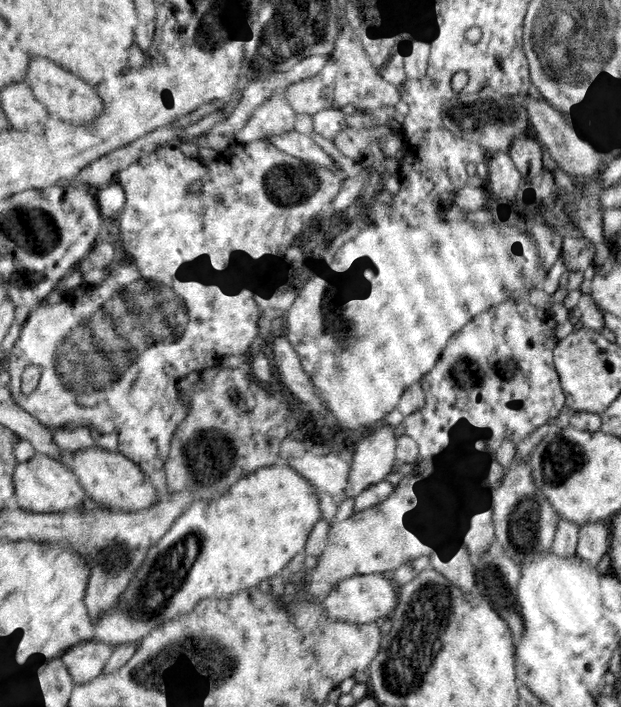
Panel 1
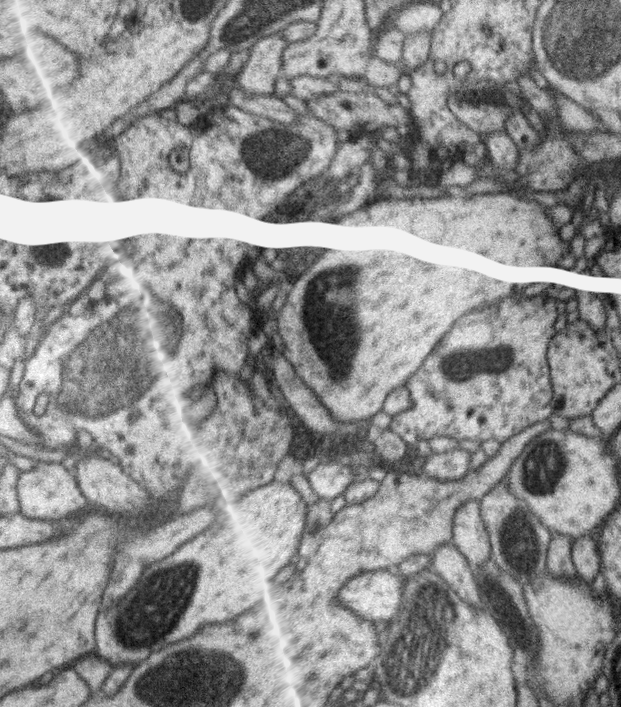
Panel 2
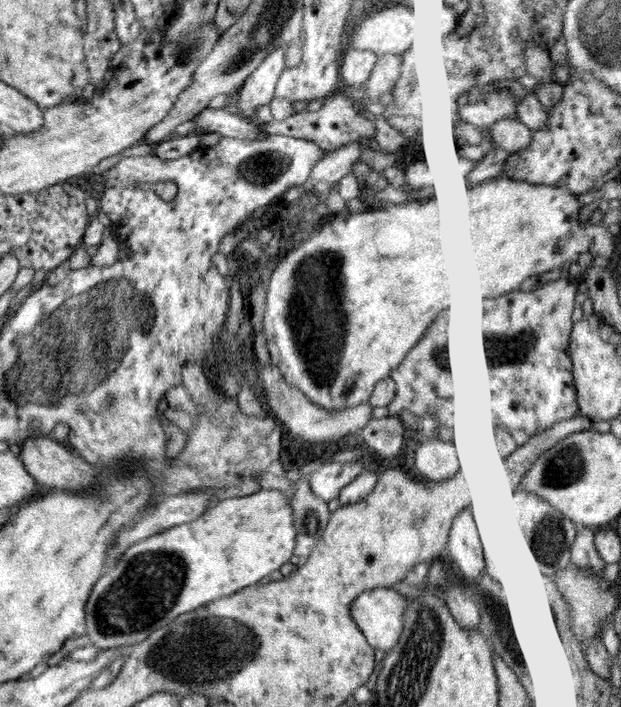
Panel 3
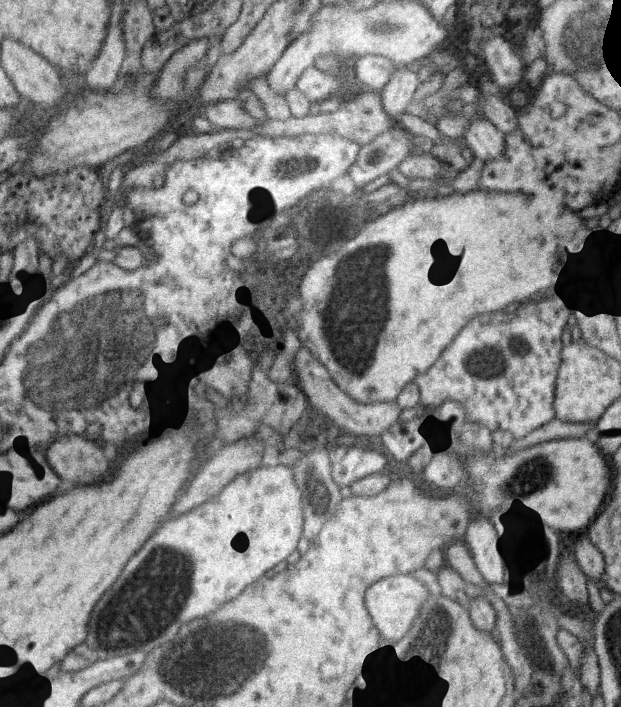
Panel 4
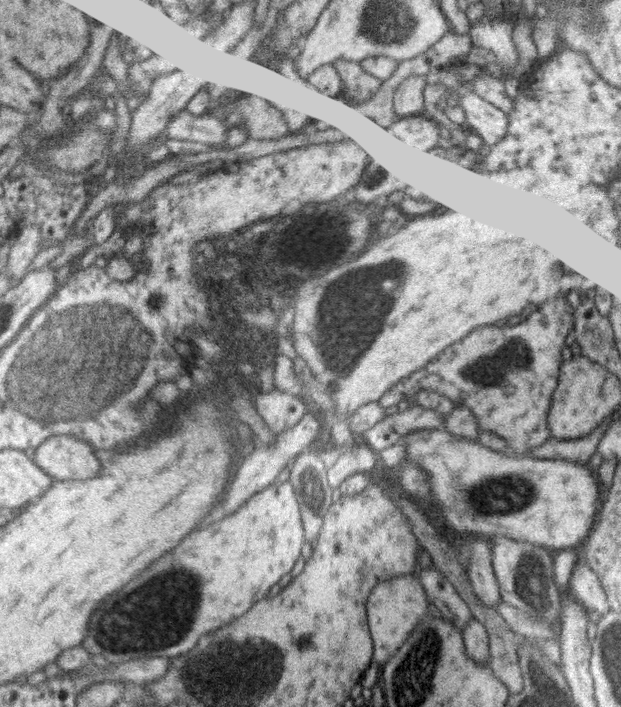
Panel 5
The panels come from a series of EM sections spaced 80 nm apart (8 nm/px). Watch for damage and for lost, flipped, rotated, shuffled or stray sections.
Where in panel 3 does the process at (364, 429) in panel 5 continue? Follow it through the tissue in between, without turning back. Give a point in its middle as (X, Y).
(304, 418)

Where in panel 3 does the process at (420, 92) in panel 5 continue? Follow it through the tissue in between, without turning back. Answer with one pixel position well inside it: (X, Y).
(385, 75)

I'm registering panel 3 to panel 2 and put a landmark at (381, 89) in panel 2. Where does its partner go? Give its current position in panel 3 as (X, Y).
(351, 108)

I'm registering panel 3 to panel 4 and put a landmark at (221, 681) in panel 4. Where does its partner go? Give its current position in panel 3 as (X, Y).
(218, 668)

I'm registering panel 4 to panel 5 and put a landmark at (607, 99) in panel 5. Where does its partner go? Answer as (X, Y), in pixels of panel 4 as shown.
(601, 111)

